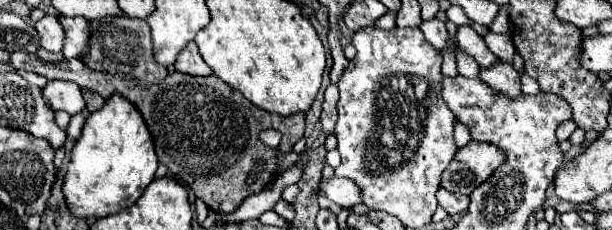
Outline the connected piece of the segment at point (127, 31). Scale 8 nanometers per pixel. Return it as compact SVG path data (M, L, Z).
M103 17L89 21L89 51L79 57L89 69L105 71L111 75L131 75L139 81L161 83L167 77L167 67L161 67L153 59L151 33L147 21L121 17Z

